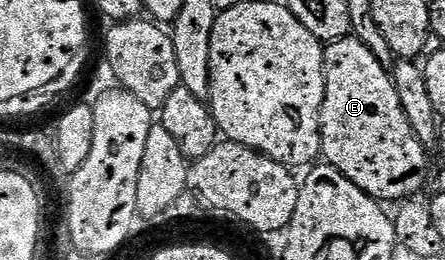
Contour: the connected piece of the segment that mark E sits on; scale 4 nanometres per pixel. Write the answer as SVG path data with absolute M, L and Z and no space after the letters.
M350 34L341 40L330 40L325 49L325 93L321 107L321 153L324 163L339 170L359 190L369 196L386 198L404 180L409 180L425 164L427 149L421 145L411 122L407 122L407 114L403 114L403 102L399 102L399 94L395 94L395 86L390 69L371 54L364 42Z

